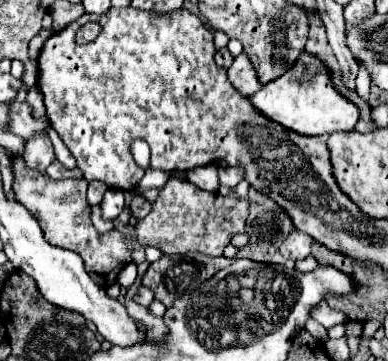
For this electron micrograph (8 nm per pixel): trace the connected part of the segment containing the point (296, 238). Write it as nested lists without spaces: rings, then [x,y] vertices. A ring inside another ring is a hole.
[[[294,230],[290,232],[290,236],[282,242],[280,246],[280,254],[284,258],[292,258],[292,260],[300,260],[300,258],[306,258],[310,254],[310,246],[312,246],[312,236],[300,232],[300,230]]]

